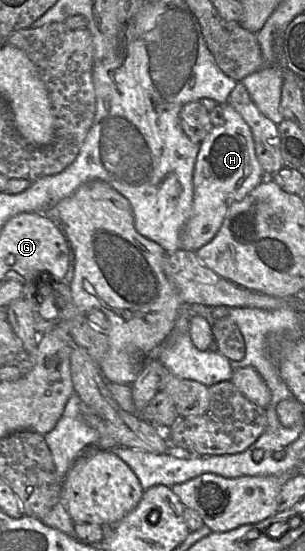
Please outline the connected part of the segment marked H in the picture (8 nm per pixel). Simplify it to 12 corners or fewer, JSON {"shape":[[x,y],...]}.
{"shape":[[227,103],[200,144],[180,249],[197,251],[266,175]]}

